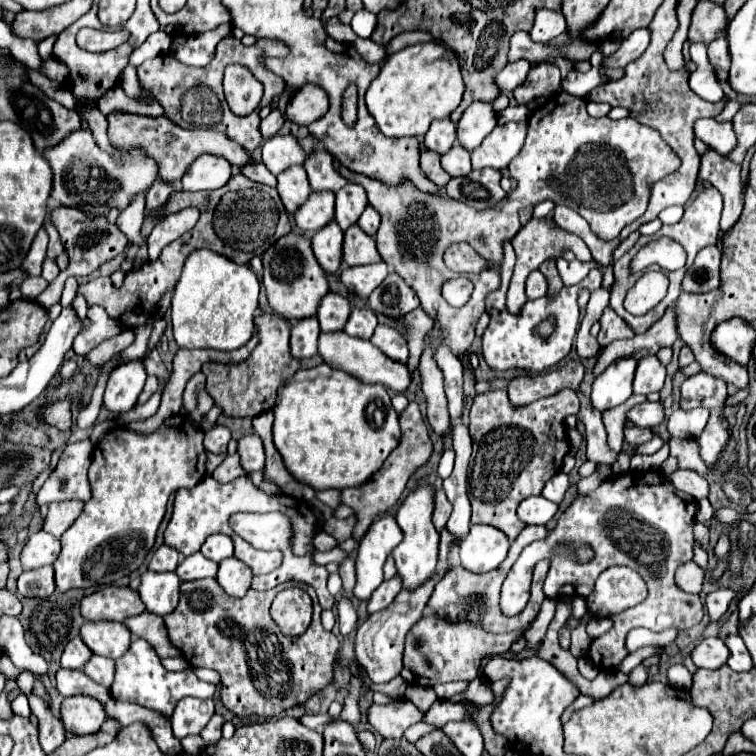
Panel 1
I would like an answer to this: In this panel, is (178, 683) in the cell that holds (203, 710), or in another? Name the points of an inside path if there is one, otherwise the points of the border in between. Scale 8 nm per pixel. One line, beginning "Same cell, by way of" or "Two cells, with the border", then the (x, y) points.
Two cells, with the border (170, 718), (177, 703), (185, 697), (191, 696), (204, 700), (213, 699)

